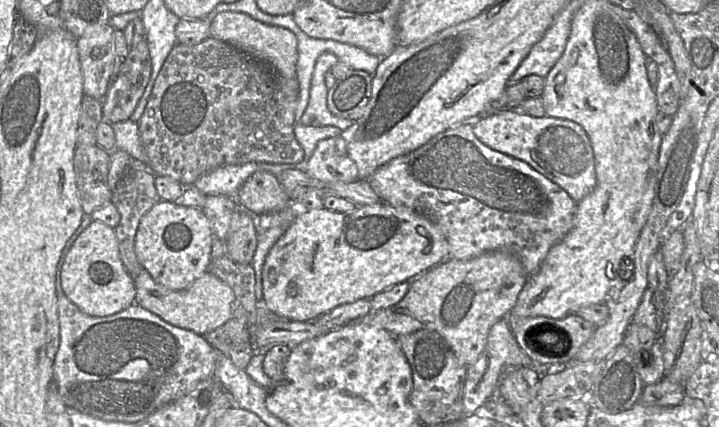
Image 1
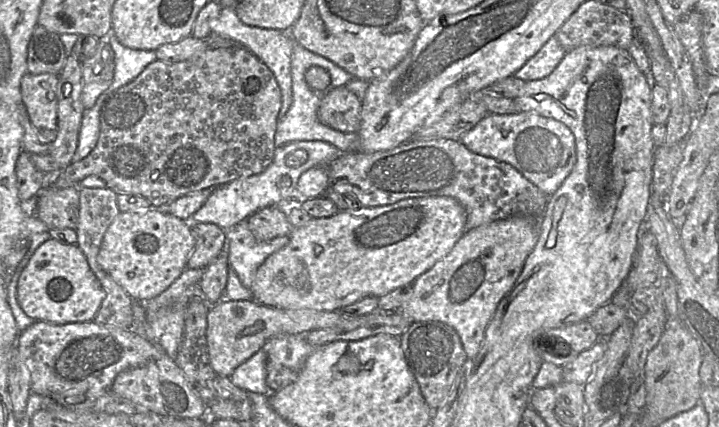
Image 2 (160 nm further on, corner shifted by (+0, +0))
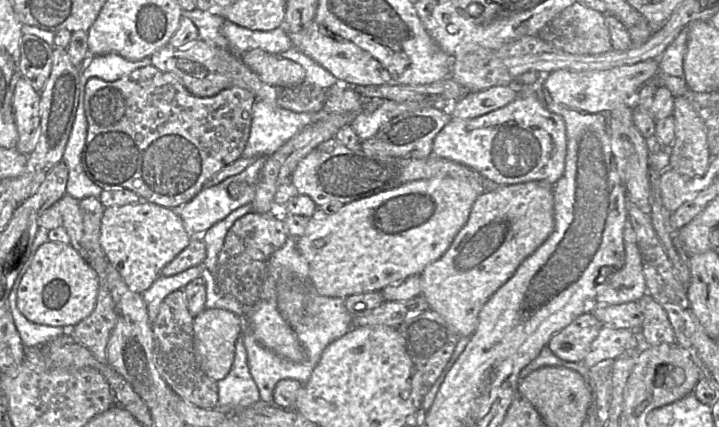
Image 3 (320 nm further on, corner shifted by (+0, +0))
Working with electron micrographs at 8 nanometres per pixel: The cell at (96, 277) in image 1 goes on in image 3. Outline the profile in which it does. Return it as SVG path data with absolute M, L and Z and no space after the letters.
M48 241L36 251L17 290L17 307L33 323L71 329L95 308L98 278L94 269L70 243Z

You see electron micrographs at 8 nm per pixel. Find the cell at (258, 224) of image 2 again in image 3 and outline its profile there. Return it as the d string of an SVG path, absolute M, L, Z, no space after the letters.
M248 212L235 221L226 234L224 244L218 254L215 282L220 291L234 298L243 307L253 307L259 301L259 293L267 270L270 257L288 239L283 223L271 213Z

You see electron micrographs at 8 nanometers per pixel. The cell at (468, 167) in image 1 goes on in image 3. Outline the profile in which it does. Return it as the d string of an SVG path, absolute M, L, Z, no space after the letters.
M335 139L318 145L304 157L297 164L290 181L299 195L310 197L320 208L330 202L349 204L408 182L436 177L451 177L467 181L480 195L500 187L465 165L434 155L423 159L368 155L361 149L348 149Z

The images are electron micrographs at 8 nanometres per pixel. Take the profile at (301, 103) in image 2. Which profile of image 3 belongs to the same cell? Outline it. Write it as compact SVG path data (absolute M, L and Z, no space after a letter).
M256 100L247 143L240 158L268 157L313 121L313 114L283 109Z

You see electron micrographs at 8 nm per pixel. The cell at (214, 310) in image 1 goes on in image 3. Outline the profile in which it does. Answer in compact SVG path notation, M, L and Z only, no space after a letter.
M201 264L173 276L158 276L148 290L142 293L150 323L157 317L166 296L176 290L183 290L189 282L201 276L203 269L204 265Z

